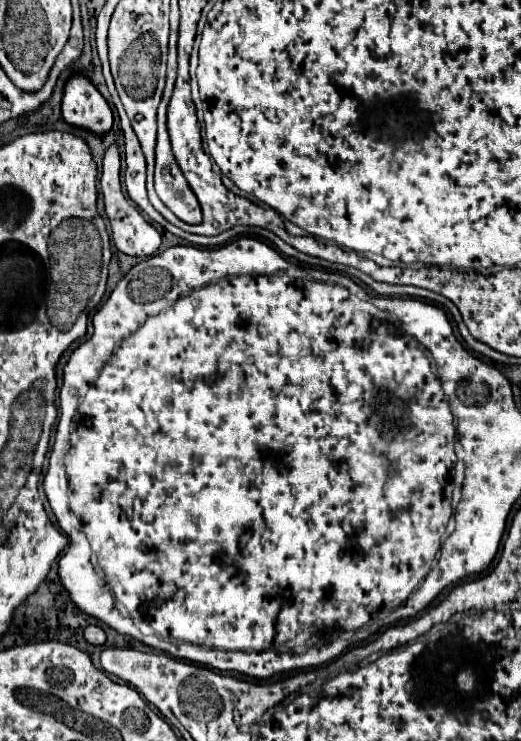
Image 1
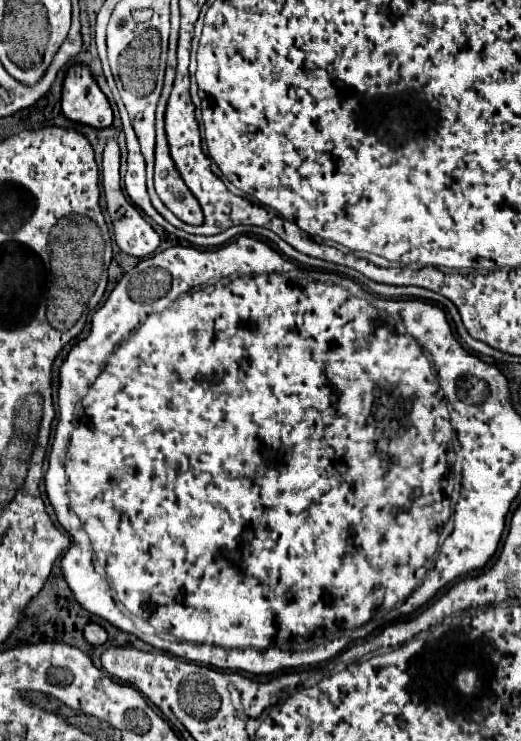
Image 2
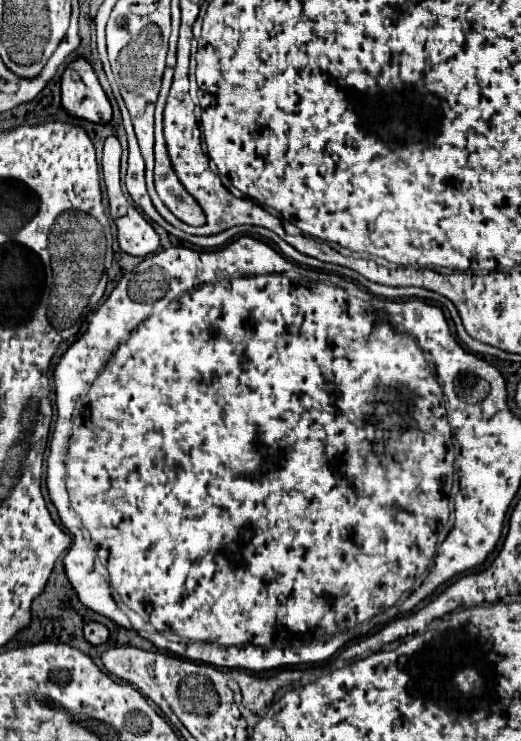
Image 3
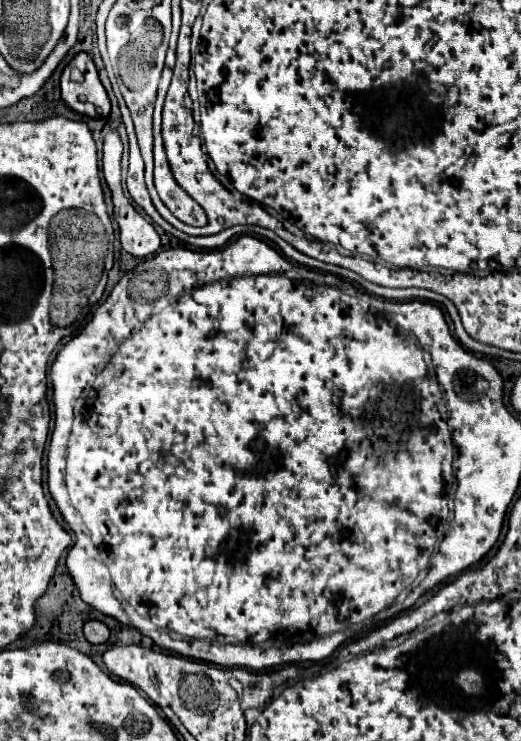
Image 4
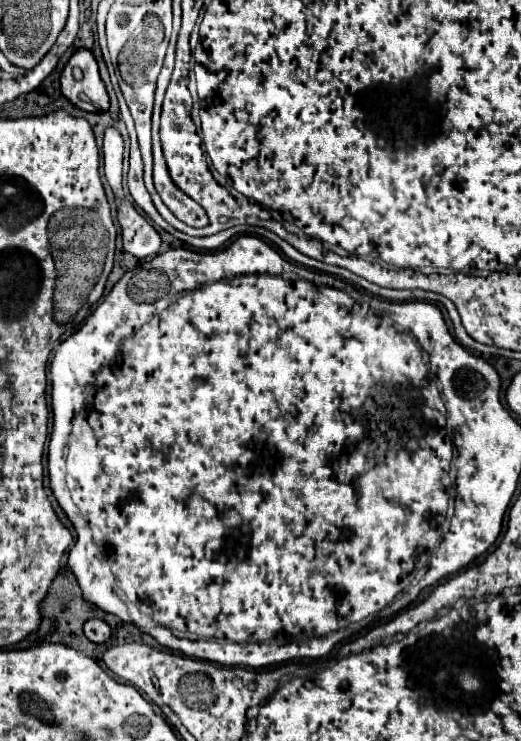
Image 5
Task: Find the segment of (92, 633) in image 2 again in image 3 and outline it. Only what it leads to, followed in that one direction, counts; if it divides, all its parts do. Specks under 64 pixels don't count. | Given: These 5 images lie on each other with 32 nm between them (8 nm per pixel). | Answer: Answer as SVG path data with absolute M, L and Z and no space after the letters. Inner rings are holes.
M88 622L84 626L84 638L90 642L90 644L104 644L108 640L108 628L100 622Z

